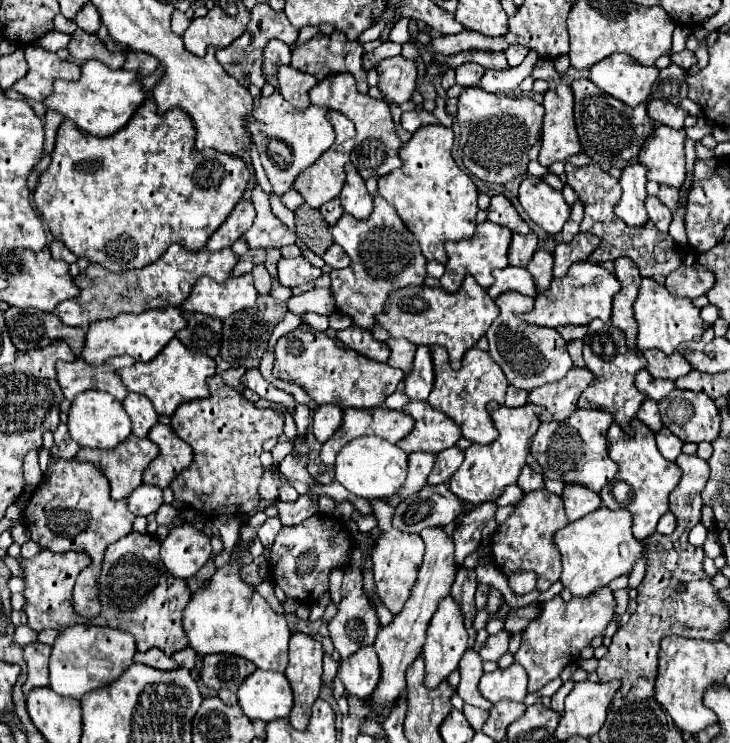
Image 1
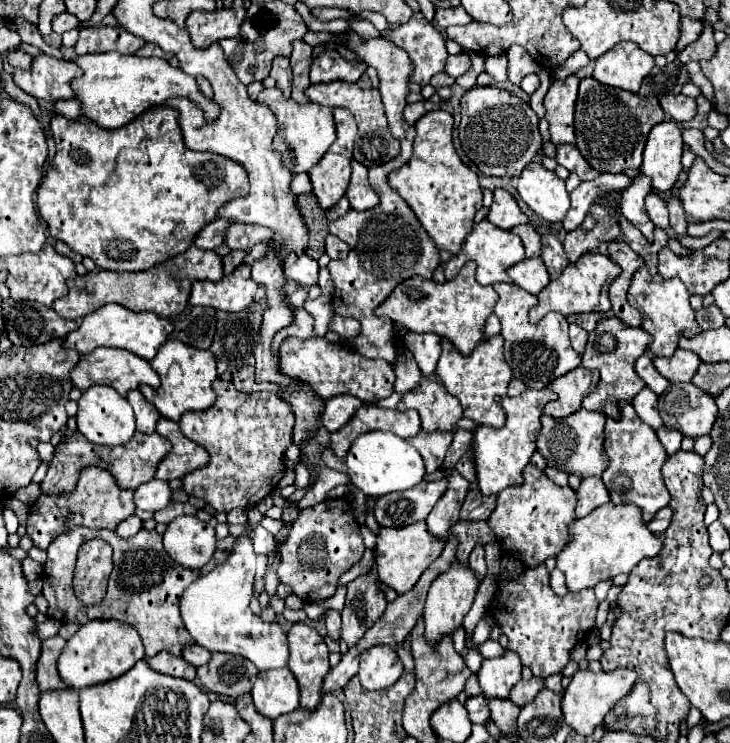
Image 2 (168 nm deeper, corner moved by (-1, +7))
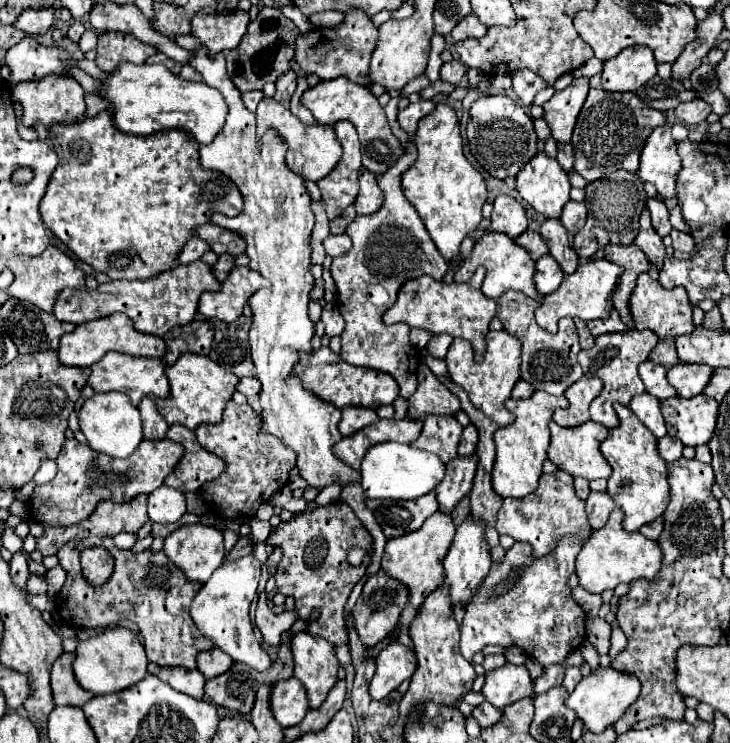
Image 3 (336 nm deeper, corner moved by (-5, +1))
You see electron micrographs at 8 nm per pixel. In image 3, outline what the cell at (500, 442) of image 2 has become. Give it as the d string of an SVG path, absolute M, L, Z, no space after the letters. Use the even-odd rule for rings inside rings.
M534 392L526 400L518 400L514 408L516 420L510 426L498 428L494 432L496 440L496 462L492 470L492 486L496 494L502 498L524 498L538 488L538 478L542 476L542 464L548 458L546 450L550 444L548 422L552 420L552 412L558 406L566 406L564 398L550 396L546 392Z

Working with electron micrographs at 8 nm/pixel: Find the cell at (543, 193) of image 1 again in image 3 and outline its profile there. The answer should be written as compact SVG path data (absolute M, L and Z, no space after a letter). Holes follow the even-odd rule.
M538 152L516 176L516 190L522 196L522 200L526 200L536 212L540 212L546 218L560 218L564 204L570 200L570 188L572 186L568 180L568 172L564 172L560 164L544 152Z

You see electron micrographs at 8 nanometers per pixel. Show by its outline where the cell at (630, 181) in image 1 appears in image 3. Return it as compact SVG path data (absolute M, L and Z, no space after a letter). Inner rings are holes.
M644 210L644 214L640 216L640 234L636 236L634 244L648 256L650 264L654 264L658 270L662 270L662 262L664 262L664 256L666 256L666 248L664 248L662 238L652 230L648 210Z

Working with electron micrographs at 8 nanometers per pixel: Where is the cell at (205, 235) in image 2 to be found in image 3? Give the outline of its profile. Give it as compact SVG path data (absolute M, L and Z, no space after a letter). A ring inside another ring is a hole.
M194 236L194 238L190 238L190 240L184 244L182 252L178 254L178 264L196 262L196 260L200 260L200 256L202 256L206 250L210 250L210 246L208 246L204 240L200 240L200 238Z

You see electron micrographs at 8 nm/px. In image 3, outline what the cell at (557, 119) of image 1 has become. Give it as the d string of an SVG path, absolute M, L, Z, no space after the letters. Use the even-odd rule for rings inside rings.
M576 78L568 88L556 92L552 100L548 100L544 108L544 120L550 126L552 136L558 142L570 142L572 130L580 108L588 94L588 78Z

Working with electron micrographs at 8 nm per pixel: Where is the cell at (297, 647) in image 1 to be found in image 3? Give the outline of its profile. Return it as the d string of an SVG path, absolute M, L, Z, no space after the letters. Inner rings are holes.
M298 632L292 640L294 654L294 676L304 684L308 692L310 708L320 708L328 692L338 682L340 662L334 646L320 636Z

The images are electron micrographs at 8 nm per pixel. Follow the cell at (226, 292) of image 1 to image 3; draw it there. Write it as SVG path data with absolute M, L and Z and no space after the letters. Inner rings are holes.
M234 266L218 292L204 292L198 302L198 312L204 318L234 322L248 298L264 284L264 278L248 266Z

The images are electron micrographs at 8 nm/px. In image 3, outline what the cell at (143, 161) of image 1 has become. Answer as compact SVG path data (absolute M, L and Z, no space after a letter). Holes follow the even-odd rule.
M104 110L100 114L96 114L94 118L82 118L80 122L74 122L72 126L52 126L50 128L50 138L52 138L52 146L58 154L58 166L48 182L48 188L42 202L40 202L40 214L44 224L86 264L90 264L96 272L104 272L108 278L112 280L148 280L152 276L158 276L160 272L172 268L176 264L176 254L180 254L184 242L188 242L188 238L192 238L192 230L200 224L206 224L208 218L214 212L222 212L226 216L236 216L242 210L242 198L240 192L236 190L236 184L224 176L218 174L214 170L204 170L200 166L200 158L198 158L198 146L196 142L188 142L188 134L184 134L184 130L168 130L168 132L160 132L160 134L152 134L152 136L130 136L124 134L120 130L116 130L110 124L110 110Z

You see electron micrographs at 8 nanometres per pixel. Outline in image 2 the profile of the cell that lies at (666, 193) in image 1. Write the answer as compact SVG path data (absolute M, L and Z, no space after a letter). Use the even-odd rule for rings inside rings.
M678 196L668 200L668 210L670 210L670 226L674 228L676 234L686 234L686 220L684 220L684 208Z

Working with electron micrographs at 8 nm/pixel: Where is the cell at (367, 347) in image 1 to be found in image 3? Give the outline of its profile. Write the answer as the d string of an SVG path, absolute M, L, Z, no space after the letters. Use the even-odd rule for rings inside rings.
M328 302L322 308L322 322L326 328L326 336L340 336L344 330L344 318L340 316L338 308L332 302Z

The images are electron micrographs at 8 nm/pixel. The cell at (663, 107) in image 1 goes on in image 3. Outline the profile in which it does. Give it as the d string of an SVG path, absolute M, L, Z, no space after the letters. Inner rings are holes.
M700 98L690 100L690 102L684 102L684 104L680 104L680 106L674 110L676 118L678 118L682 124L686 124L686 126L702 124L702 122L708 118L710 112L712 112L712 106L710 106L708 102L704 102L704 100L700 100Z

